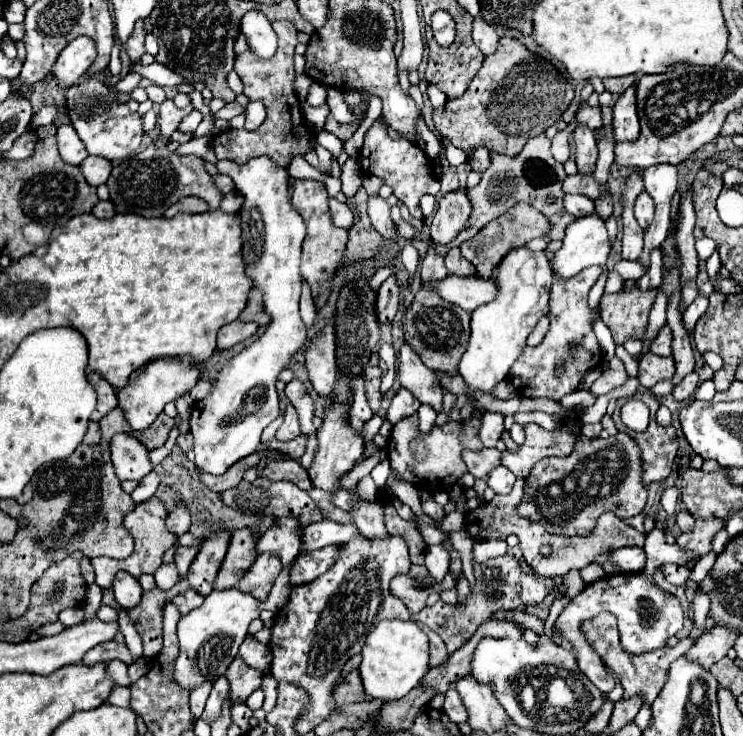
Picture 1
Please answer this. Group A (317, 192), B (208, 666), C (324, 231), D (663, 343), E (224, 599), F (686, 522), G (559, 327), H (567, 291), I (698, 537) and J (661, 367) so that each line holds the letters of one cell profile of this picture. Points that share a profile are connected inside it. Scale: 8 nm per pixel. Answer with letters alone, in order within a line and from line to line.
A C
B E
D
F
G H
I
J

